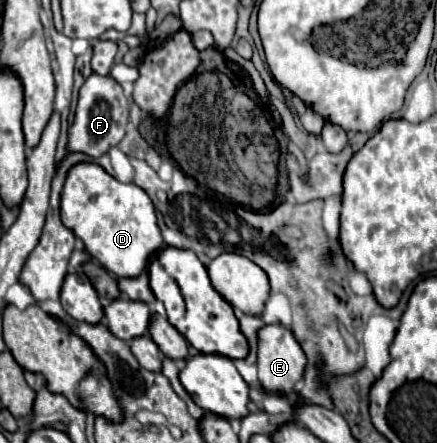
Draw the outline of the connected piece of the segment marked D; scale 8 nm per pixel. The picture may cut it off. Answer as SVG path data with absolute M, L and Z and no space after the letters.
M79 162L65 178L61 192L61 222L83 240L85 250L117 278L135 276L147 268L147 258L163 246L157 216L147 192L135 184L123 184L99 164Z

